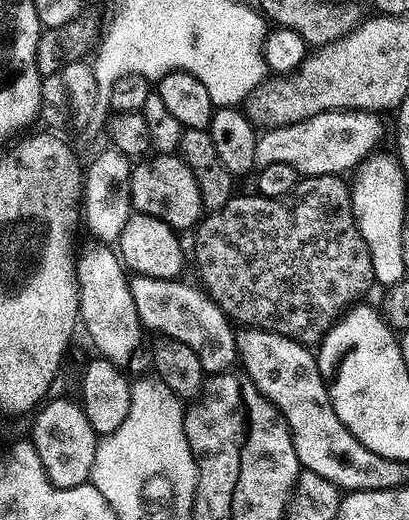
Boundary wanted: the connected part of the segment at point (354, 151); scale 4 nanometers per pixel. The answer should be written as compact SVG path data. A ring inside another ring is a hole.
M336 110L322 112L313 118L305 118L296 124L282 124L280 128L268 128L259 136L255 154L256 169L273 166L273 162L285 162L304 176L338 176L359 168L376 151L383 136L383 124L373 112Z

